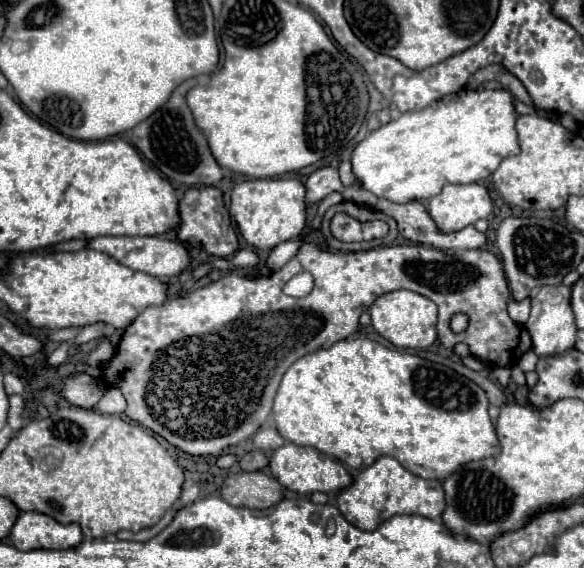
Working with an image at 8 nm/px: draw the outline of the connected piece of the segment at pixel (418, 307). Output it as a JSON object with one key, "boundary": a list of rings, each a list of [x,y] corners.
{"boundary":[[[395,290],[383,294],[373,302],[369,312],[371,312],[373,328],[399,348],[427,348],[437,338],[437,306],[435,302],[431,302],[429,298],[417,292]]]}

